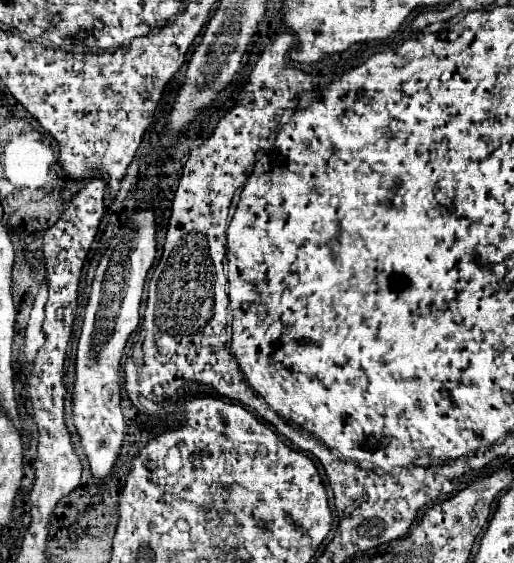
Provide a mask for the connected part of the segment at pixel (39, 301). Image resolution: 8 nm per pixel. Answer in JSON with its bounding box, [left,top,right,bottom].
[25,283,47,363]

